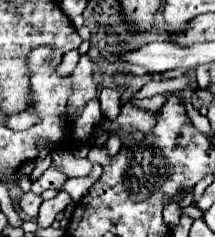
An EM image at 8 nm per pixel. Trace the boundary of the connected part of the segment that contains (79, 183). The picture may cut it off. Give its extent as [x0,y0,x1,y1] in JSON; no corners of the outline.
[62,164,102,203]

